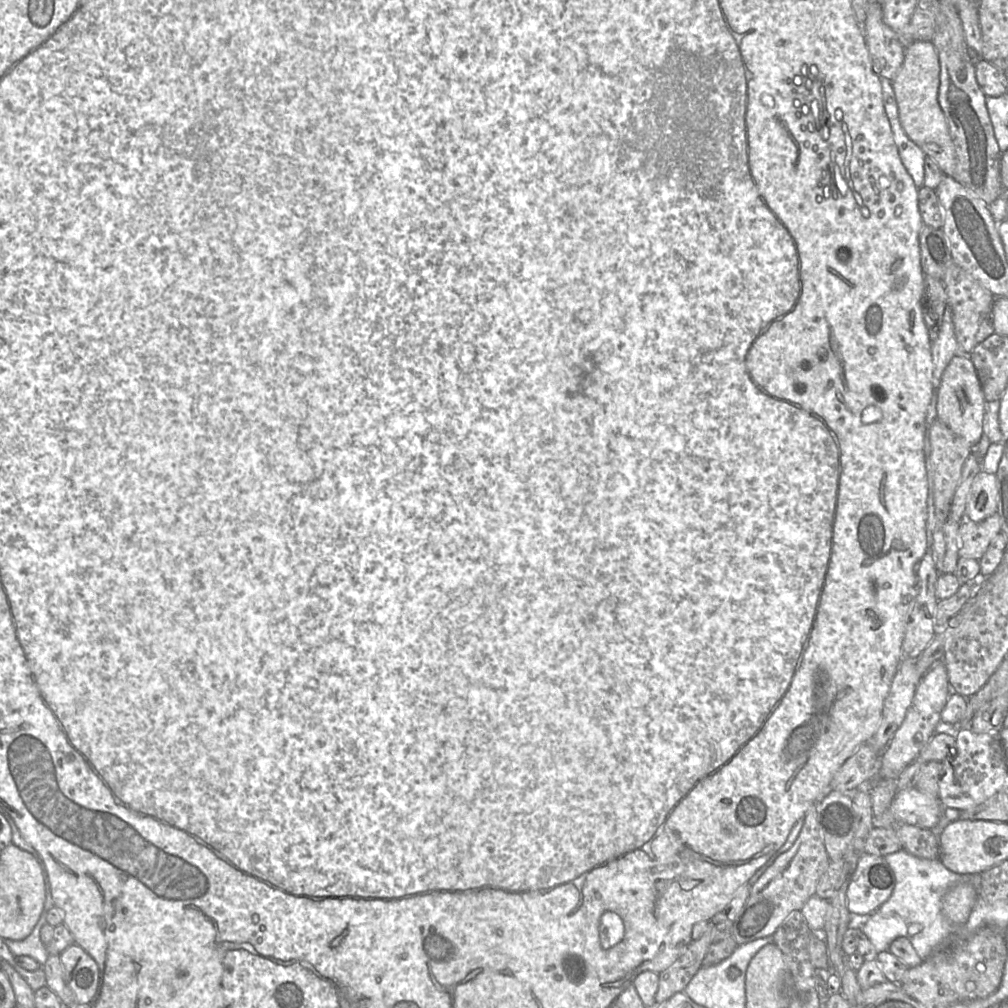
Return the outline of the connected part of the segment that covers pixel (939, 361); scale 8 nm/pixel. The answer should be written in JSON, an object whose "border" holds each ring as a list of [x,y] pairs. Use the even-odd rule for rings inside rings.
{"border":[[[947,304],[939,330],[938,337],[931,344],[933,371],[933,394],[927,411],[924,435],[924,460],[928,481],[927,497],[927,539],[931,548],[933,543],[933,532],[936,525],[935,504],[934,504],[934,471],[931,462],[930,429],[937,419],[937,400],[941,384],[942,374],[954,356],[959,352],[959,344],[956,340],[952,311]]]}

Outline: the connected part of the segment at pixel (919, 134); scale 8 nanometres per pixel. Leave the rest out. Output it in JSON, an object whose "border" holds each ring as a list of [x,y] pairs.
{"border":[[[913,41],[905,50],[904,62],[893,80],[901,125],[907,136],[931,157],[944,175],[954,179],[956,153],[945,116],[938,103],[940,63],[932,42]]]}

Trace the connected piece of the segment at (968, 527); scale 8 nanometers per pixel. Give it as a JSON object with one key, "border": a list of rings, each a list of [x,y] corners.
{"border":[[[997,513],[981,522],[962,521],[959,528],[959,557],[981,559],[990,542],[1000,532],[1001,523]]]}

